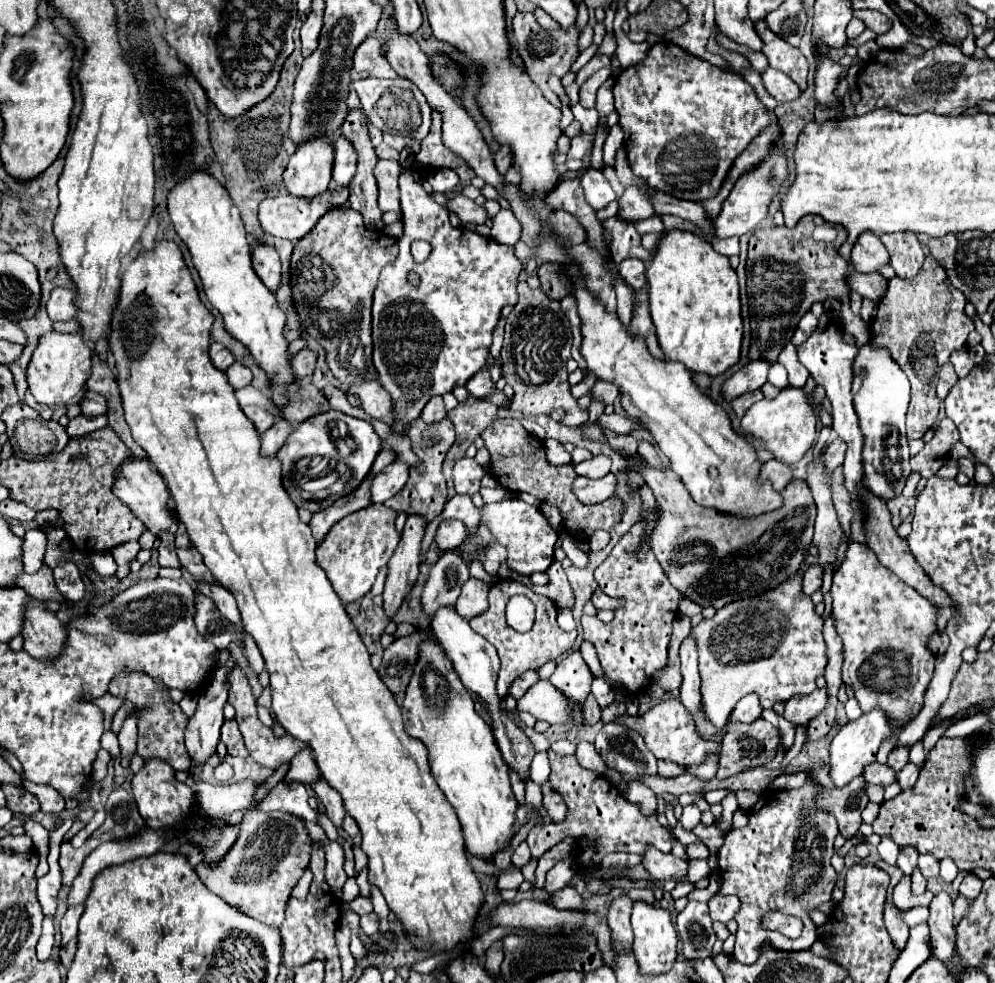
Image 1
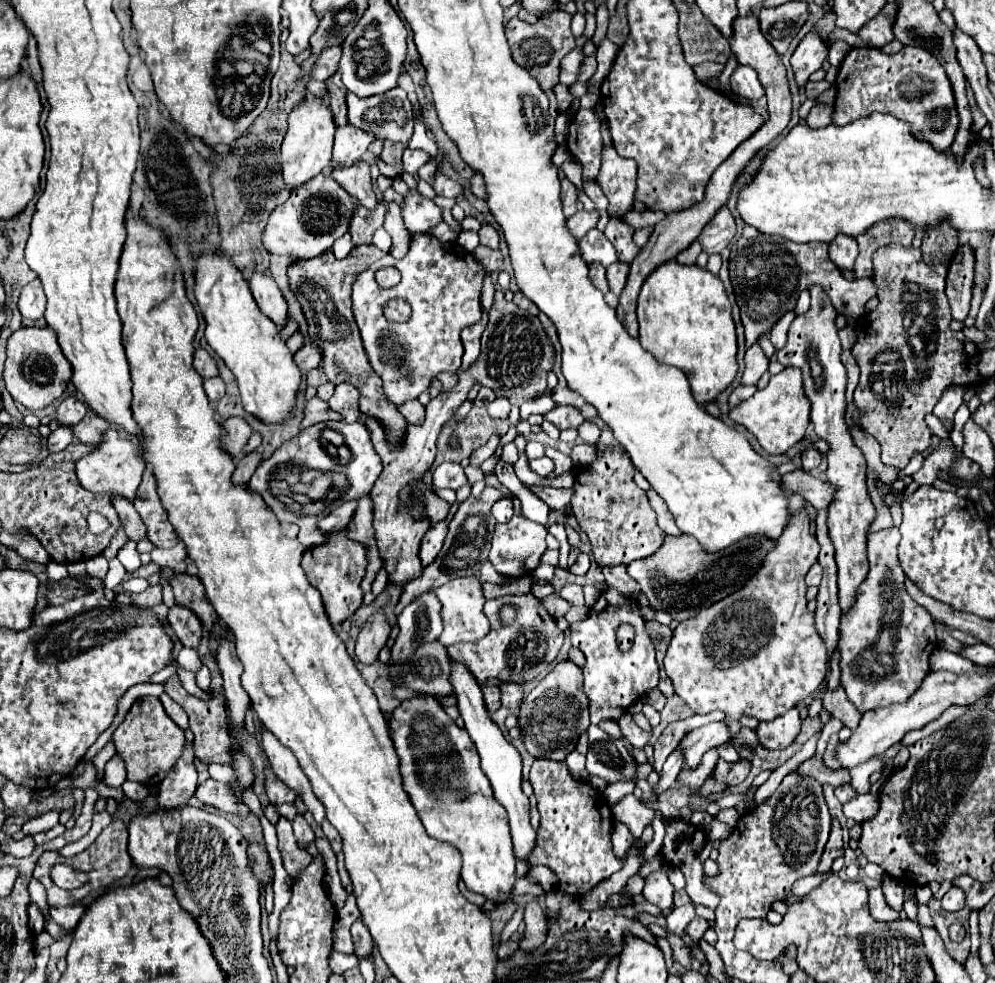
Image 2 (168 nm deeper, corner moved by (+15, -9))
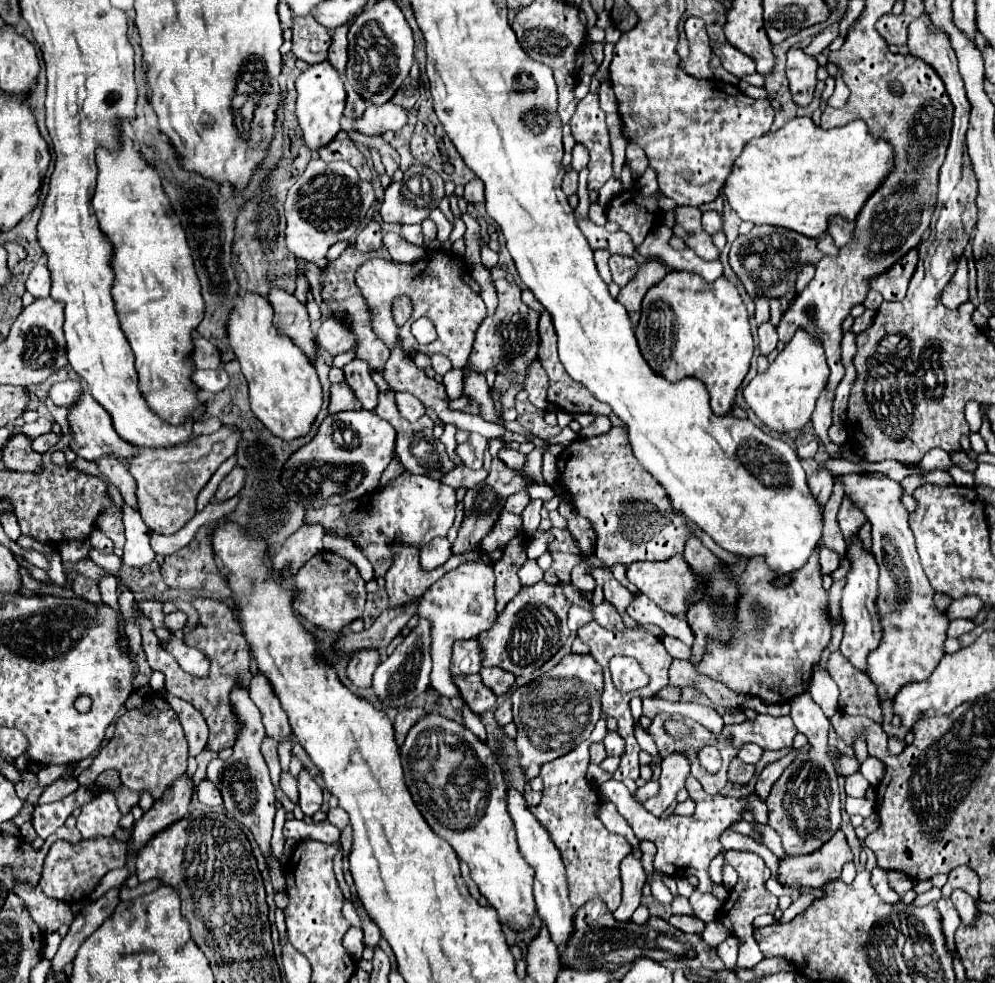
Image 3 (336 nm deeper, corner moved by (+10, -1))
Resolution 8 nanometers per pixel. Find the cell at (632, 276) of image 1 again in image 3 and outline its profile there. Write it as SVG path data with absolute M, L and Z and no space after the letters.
M612 255L610 257L610 271L612 271L612 281L618 287L626 287L626 283L638 271L638 263L626 255Z

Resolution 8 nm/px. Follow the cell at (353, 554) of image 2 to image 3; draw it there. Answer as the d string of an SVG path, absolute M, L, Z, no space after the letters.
M322 551L314 555L294 577L294 589L294 611L318 629L340 633L346 625L350 625L364 613L366 583L360 577L358 569L336 553Z

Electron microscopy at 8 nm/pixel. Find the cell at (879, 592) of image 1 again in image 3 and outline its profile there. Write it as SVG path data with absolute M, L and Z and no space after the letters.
M842 475L844 491L854 499L872 523L872 553L880 567L880 597L878 611L882 615L884 637L878 649L868 655L868 675L878 689L878 697L892 699L906 683L928 679L940 663L946 641L948 617L940 613L932 601L934 589L922 569L916 553L914 535L908 527L908 513L902 505L904 487L888 477Z

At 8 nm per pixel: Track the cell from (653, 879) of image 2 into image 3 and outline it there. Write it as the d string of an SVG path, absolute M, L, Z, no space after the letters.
M676 897L676 899L672 901L672 913L674 913L674 915L694 915L688 899L684 899L684 897Z

